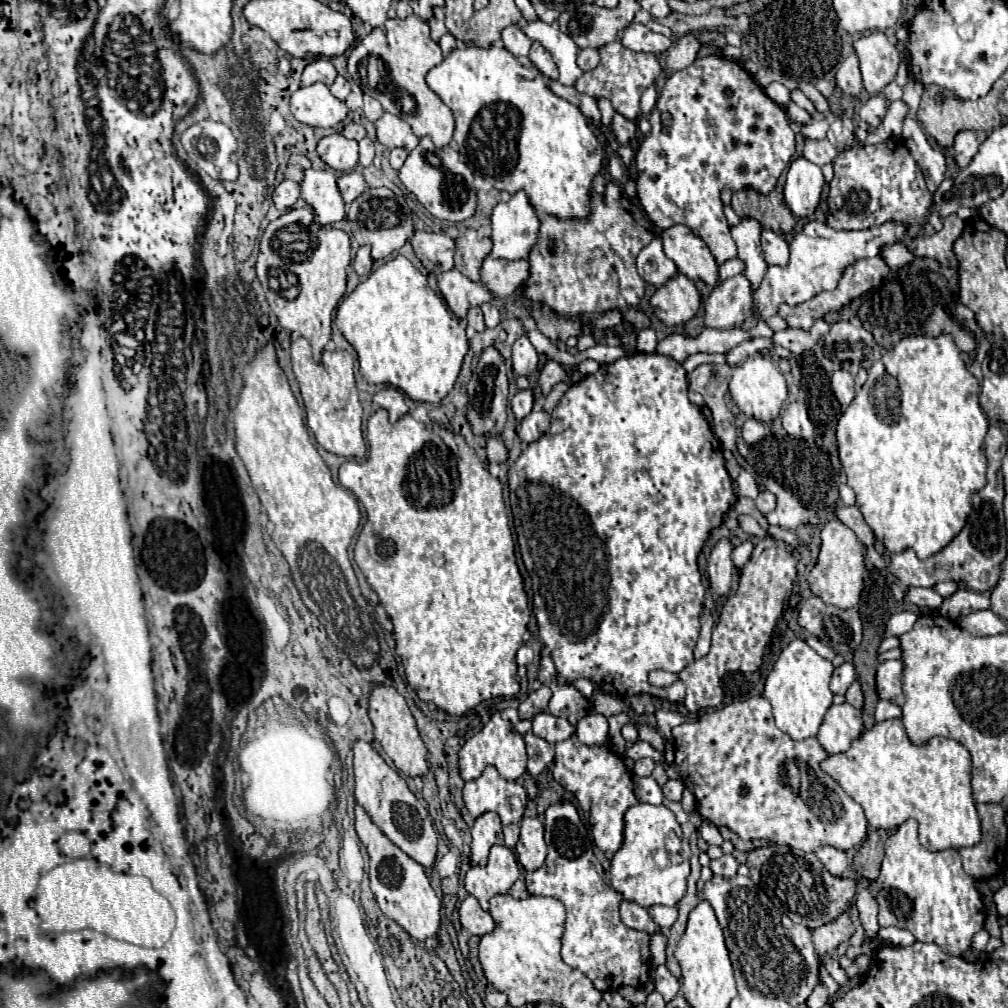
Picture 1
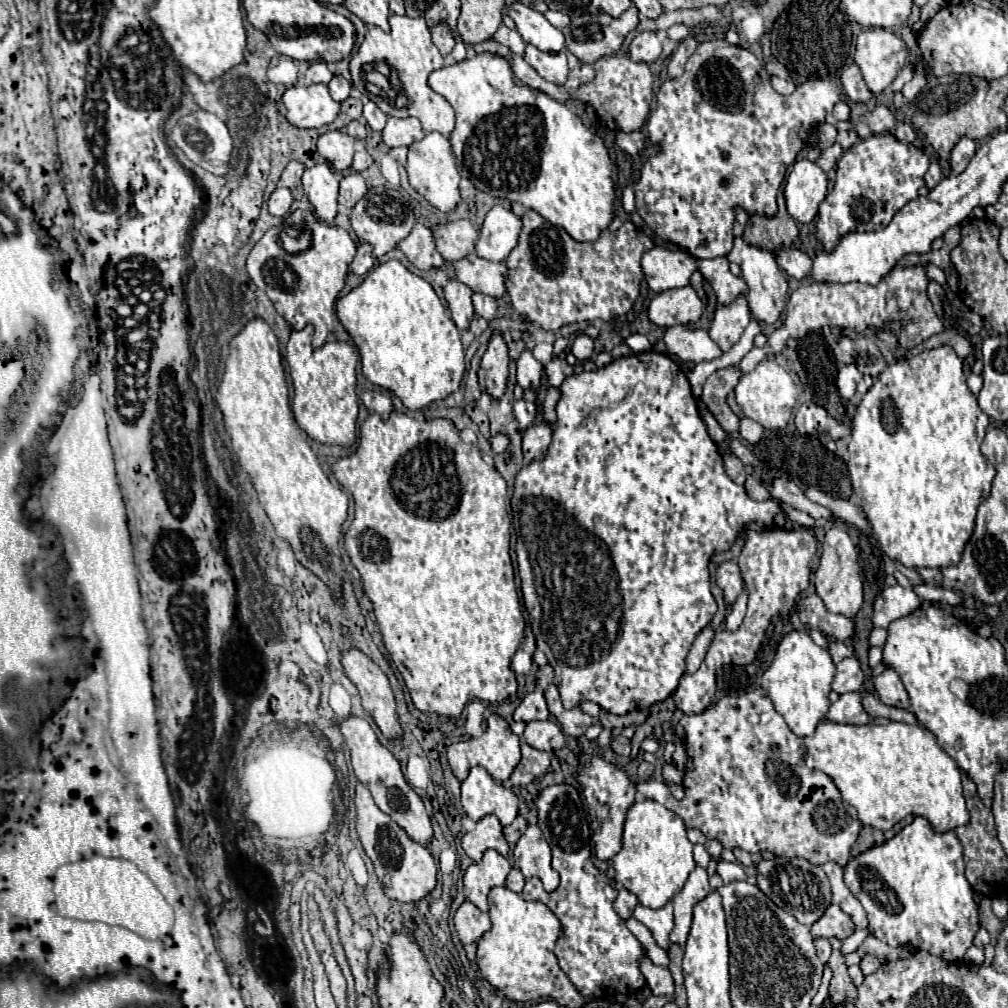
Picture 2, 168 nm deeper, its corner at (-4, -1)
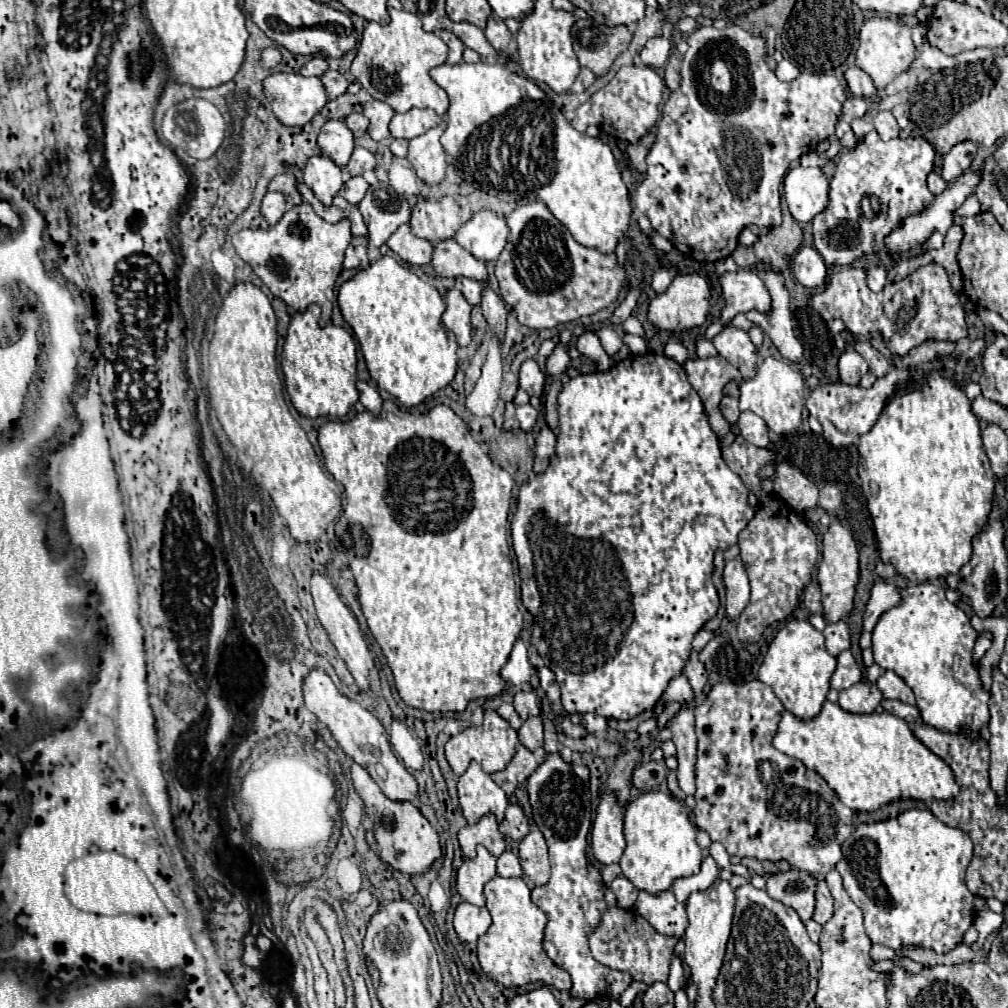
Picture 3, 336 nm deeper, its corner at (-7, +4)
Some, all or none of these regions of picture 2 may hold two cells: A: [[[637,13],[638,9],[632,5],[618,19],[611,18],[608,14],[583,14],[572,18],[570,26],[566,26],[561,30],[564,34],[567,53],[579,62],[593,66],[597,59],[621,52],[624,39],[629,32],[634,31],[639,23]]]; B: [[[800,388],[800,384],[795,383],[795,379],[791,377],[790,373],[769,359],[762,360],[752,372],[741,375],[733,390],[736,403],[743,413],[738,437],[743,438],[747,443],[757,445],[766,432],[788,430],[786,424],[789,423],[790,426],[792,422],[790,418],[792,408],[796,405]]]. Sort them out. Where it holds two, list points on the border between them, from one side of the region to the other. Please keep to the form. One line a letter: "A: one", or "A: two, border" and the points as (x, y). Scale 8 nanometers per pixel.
A: one
B: two, border (743, 417), (751, 417), (766, 431)

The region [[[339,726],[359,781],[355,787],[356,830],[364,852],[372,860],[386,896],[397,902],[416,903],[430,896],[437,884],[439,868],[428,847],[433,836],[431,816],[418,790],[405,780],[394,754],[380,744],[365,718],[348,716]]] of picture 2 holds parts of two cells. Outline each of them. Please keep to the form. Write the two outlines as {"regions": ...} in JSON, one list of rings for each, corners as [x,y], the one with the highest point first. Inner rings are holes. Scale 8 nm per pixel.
{"regions":[[[[348,716],[339,723],[339,726],[339,731],[344,736],[344,742],[350,748],[353,772],[358,781],[368,787],[376,806],[382,812],[388,814],[398,826],[401,826],[408,833],[409,838],[427,846],[433,836],[431,816],[427,813],[418,790],[411,787],[411,784],[408,784],[408,781],[405,780],[400,763],[394,754],[380,744],[376,732],[365,718]]],[[[360,781],[355,787],[355,810],[357,812],[356,830],[364,852],[370,860],[380,879],[386,896],[397,902],[416,903],[416,901],[431,895],[437,884],[439,868],[431,854],[430,848],[419,844],[408,833],[398,826],[388,814],[382,812],[368,787]]]]}

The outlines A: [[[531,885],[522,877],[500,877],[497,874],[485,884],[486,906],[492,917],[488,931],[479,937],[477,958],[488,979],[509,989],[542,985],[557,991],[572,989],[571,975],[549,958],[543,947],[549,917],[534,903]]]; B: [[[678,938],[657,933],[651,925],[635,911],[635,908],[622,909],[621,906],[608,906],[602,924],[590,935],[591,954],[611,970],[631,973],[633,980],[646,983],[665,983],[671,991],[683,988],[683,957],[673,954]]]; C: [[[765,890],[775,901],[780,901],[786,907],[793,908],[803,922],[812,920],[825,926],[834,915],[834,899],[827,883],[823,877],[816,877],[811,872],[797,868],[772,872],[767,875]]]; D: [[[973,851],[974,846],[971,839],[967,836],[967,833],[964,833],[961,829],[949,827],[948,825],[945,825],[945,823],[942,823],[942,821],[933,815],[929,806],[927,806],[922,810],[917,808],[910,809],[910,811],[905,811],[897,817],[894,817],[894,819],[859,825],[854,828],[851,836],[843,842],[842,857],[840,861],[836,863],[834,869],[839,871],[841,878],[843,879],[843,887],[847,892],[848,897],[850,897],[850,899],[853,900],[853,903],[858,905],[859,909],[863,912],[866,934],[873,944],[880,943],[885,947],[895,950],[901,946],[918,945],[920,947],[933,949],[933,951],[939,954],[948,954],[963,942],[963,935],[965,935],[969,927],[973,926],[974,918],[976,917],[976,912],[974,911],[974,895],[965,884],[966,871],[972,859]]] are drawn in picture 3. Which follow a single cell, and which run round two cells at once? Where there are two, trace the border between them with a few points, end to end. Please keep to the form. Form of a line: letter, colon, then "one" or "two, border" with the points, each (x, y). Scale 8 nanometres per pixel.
A: one
B: two, border (674, 955), (669, 963), (669, 974), (666, 983)
C: two, border (819, 877), (815, 891), (812, 919)
D: one

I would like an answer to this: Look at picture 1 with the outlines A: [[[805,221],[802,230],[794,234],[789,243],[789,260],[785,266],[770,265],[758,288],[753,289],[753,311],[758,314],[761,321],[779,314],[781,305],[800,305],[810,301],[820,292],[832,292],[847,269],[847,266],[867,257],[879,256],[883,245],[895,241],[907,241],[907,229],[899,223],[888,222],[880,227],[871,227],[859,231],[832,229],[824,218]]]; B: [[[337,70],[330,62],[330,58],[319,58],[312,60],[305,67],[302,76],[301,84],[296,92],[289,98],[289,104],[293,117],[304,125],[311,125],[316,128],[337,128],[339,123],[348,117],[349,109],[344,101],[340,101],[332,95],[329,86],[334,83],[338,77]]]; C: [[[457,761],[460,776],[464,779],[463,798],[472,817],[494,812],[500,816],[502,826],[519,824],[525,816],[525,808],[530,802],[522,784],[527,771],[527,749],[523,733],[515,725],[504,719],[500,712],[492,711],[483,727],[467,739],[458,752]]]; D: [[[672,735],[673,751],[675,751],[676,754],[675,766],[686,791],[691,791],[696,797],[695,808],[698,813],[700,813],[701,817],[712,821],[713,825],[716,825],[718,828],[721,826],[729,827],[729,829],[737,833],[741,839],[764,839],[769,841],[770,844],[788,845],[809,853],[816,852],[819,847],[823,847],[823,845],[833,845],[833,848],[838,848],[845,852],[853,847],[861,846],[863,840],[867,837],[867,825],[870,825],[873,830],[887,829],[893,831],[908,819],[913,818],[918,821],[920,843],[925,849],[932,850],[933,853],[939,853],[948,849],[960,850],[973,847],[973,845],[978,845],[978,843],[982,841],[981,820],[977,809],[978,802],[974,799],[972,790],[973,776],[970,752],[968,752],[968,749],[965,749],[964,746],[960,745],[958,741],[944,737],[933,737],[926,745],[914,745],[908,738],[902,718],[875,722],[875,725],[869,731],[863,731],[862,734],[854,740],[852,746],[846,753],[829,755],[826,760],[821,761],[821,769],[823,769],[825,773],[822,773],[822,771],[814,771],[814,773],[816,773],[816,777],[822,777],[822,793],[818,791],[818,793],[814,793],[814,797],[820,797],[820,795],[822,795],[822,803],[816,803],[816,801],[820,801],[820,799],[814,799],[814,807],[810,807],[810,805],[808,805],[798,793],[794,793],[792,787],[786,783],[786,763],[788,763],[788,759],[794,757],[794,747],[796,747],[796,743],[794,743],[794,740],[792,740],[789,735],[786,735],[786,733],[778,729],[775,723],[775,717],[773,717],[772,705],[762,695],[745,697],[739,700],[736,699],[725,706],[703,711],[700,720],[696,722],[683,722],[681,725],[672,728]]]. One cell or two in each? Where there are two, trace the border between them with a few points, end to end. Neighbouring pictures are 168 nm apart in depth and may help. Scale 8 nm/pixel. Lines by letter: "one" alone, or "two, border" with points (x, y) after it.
A: one
B: two, border (302, 86), (318, 81), (328, 86)
C: two, border (519, 781), (505, 779), (489, 764), (477, 777), (465, 782)
D: two, border (825, 773), (862, 809), (868, 824)

